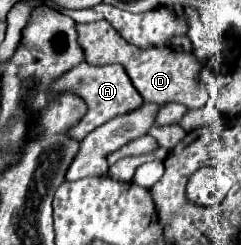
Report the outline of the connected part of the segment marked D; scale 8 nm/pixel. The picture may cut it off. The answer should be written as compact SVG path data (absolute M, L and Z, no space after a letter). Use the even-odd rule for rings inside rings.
M93 22L93 24L77 24L79 46L85 54L87 64L105 66L105 64L121 64L129 74L137 92L145 98L145 102L179 102L187 108L201 108L209 100L209 90L199 82L201 62L193 54L175 52L167 46L155 48L139 48L129 44L125 38L109 22Z

